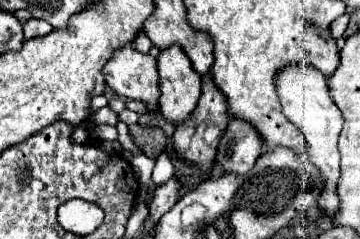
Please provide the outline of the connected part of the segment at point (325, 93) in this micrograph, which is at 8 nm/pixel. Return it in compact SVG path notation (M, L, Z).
M284 66L284 70L276 72L276 90L282 102L284 116L290 122L294 122L294 126L304 134L304 138L310 144L308 158L312 164L320 168L320 174L326 182L326 188L318 198L318 206L324 210L324 214L332 218L338 208L336 182L340 176L340 154L336 144L338 144L338 134L342 130L342 118L340 118L338 106L332 102L326 76L312 66Z

